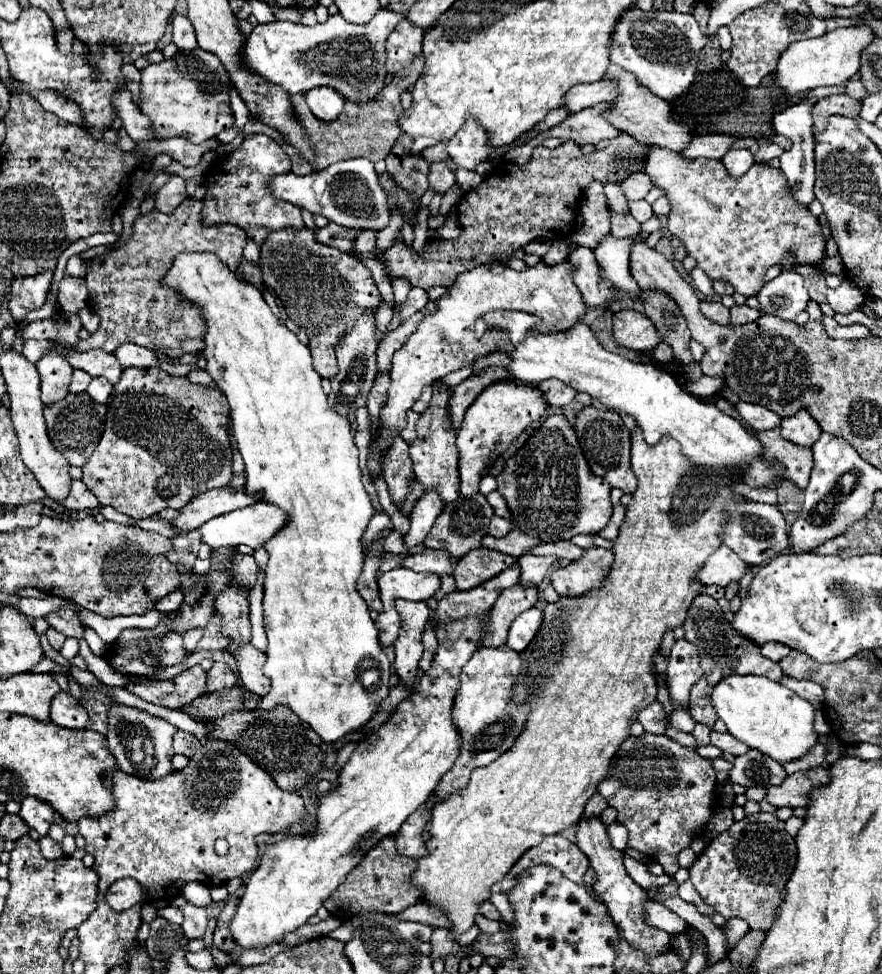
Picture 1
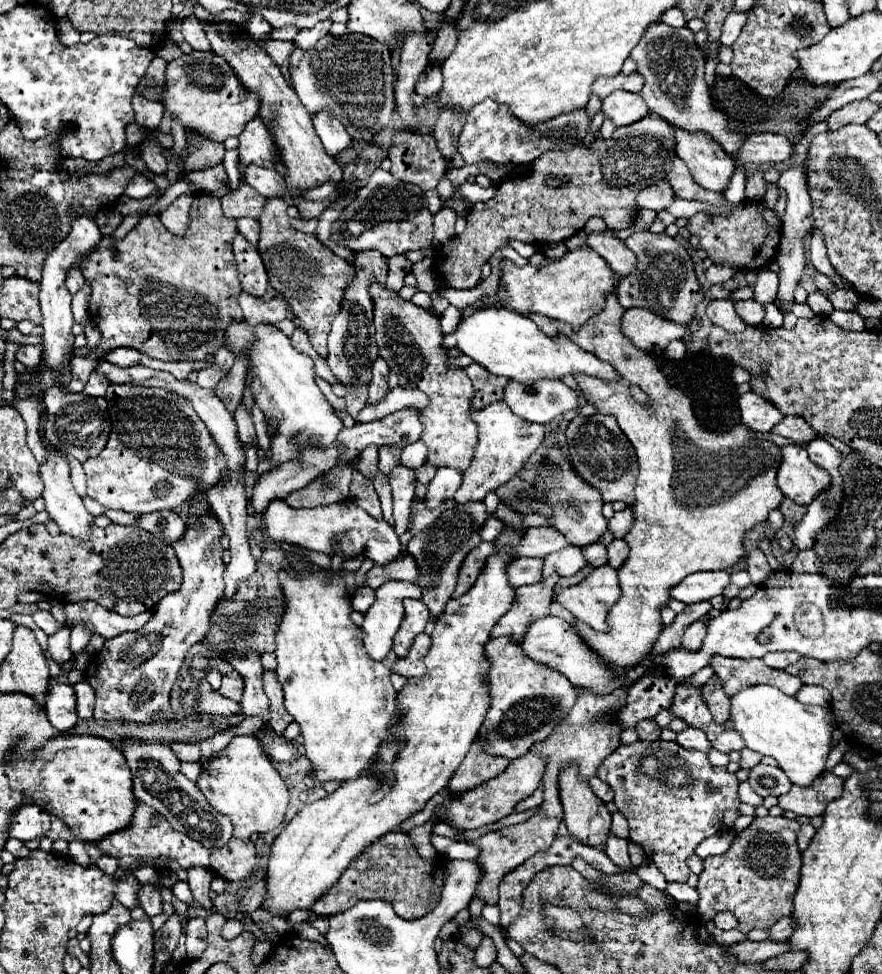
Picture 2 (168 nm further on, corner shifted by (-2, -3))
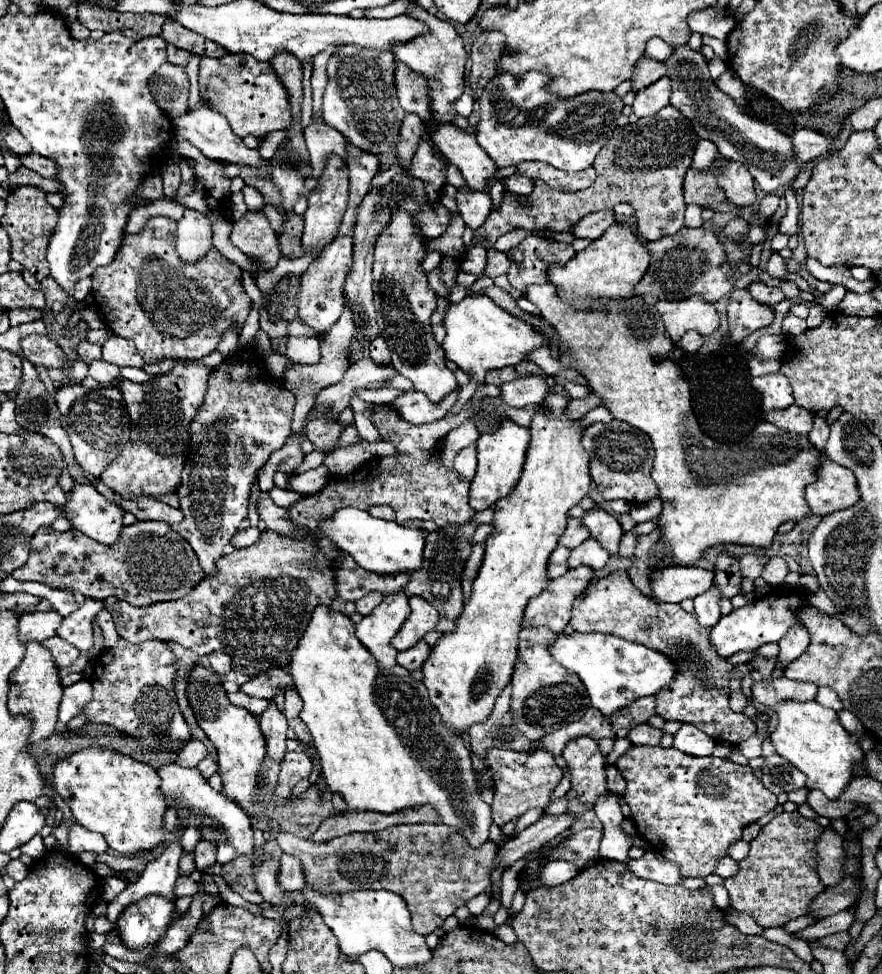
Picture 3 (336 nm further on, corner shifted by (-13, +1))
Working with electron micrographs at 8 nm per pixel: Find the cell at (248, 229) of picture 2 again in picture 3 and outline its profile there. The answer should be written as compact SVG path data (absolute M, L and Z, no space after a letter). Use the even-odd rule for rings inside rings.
M244 187L242 189L242 193L244 193L244 201L246 201L246 205L248 205L248 209L250 211L258 211L260 207L262 207L262 203L264 203L264 199L262 199L262 195L254 189L254 187Z

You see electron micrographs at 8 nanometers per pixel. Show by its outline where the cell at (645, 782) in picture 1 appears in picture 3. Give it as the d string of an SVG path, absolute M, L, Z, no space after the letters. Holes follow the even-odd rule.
M632 745L622 757L618 757L614 767L626 779L624 799L630 807L632 821L636 825L638 835L642 835L650 843L652 851L660 853L664 859L678 865L682 877L710 875L714 871L716 859L726 855L728 845L742 837L742 829L758 821L762 815L766 815L776 807L776 795L768 793L762 781L756 779L752 767L736 765L728 759L720 759L712 755L694 757L674 747L664 749L660 745L656 747Z

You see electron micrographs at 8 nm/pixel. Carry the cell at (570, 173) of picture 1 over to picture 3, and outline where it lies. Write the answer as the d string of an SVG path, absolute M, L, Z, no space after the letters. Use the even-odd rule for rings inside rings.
M666 105L652 117L644 117L638 123L628 123L614 131L606 141L602 151L596 155L594 169L598 173L596 181L582 191L564 193L550 189L544 181L534 181L534 191L524 197L524 201L504 191L502 205L492 209L484 225L474 233L472 243L482 247L494 247L496 239L514 227L524 227L530 231L570 231L584 215L594 211L612 209L618 203L630 203L636 209L638 231L644 239L660 239L664 235L674 235L684 227L684 197L682 181L684 173L692 163L692 149L696 147L696 133L692 123L672 105Z

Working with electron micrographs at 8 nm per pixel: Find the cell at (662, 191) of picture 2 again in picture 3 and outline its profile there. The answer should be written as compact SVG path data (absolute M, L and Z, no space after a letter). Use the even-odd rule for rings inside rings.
M712 167L708 173L696 173L690 169L684 177L684 201L700 207L712 207L724 199L724 191L716 185L712 177Z

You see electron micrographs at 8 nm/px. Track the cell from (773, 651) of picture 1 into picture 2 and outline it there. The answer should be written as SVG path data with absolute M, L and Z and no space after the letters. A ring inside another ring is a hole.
M775 651L775 653L767 653L763 657L763 661L765 661L765 665L769 665L773 669L785 669L791 663L797 663L799 657L801 655L793 653L793 651Z

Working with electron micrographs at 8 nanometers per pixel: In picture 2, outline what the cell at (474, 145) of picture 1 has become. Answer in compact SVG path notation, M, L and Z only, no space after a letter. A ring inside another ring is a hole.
M485 99L467 113L467 121L459 135L459 153L463 155L465 163L473 165L483 161L495 165L529 165L549 149L573 149L573 145L583 143L583 139L589 135L589 127L591 115L585 107L581 107L549 121L537 123L533 125L533 129L525 129L525 125L509 117L509 109L505 109L505 105L497 105L493 99Z

